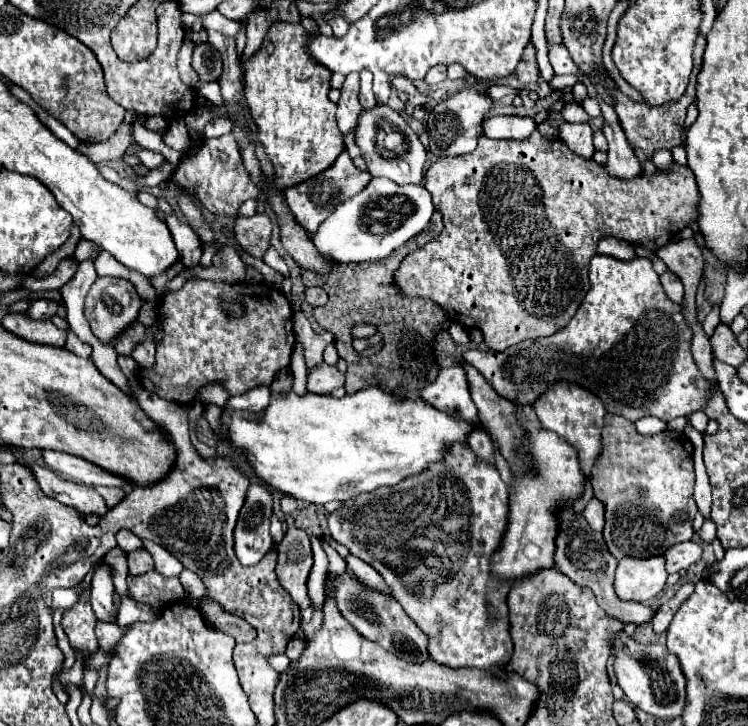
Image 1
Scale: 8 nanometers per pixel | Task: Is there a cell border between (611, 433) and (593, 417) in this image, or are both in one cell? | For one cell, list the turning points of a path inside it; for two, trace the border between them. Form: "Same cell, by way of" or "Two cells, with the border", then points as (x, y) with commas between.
Two cells, with the border (588, 477), (590, 475), (590, 472), (592, 471), (592, 466), (596, 461), (597, 455), (600, 453), (601, 431), (603, 428), (604, 416), (607, 413)

